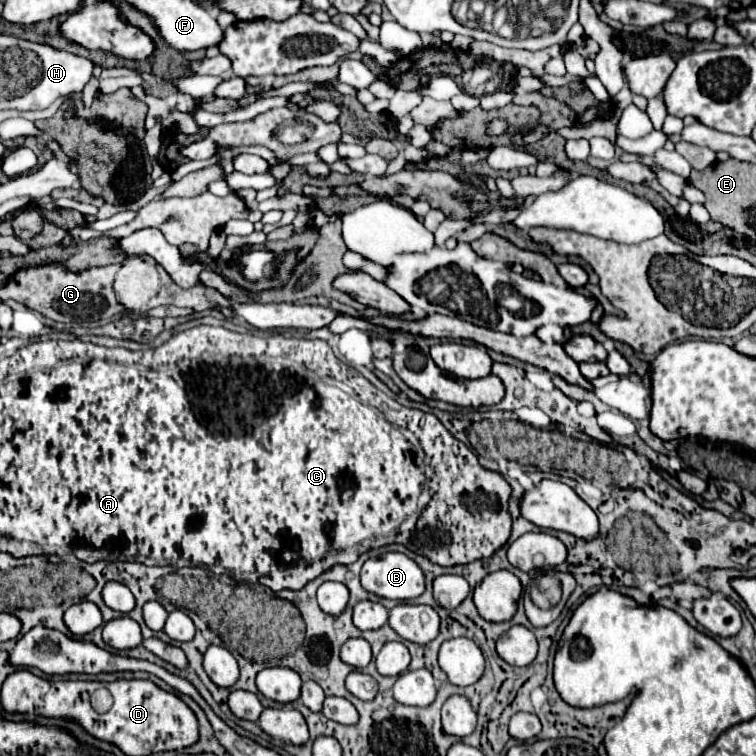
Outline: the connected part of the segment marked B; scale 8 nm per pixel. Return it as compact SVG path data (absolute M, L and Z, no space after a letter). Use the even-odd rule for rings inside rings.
M388 552L380 558L370 558L362 566L362 586L364 590L380 596L380 598L392 598L392 600L412 600L418 598L424 592L424 574L420 566L410 560L406 554L400 552Z

